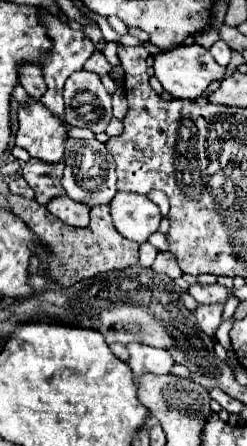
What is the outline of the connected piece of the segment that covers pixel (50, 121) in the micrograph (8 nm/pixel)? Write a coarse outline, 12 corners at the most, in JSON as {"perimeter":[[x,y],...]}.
{"perimeter":[[38,100],[18,110],[16,146],[62,160],[66,128]]}

